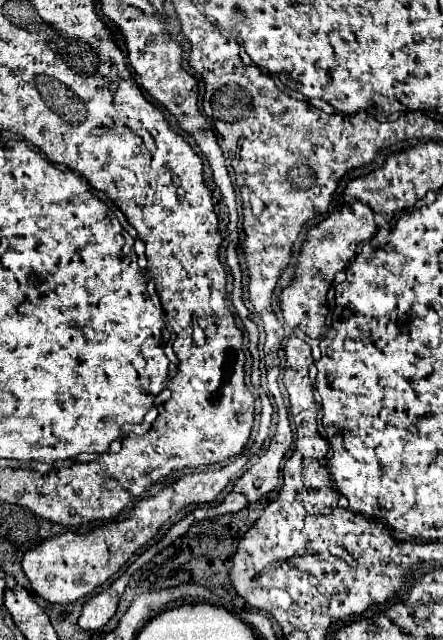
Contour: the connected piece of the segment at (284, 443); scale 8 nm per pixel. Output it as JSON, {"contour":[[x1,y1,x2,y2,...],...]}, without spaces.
{"contour":[[278,408,274,442,270,442,264,456,234,484,234,490,246,494,250,502,256,502,264,494,272,492,278,486,280,462,284,454,290,450,290,446,292,446,292,430,288,422,288,410]]}

